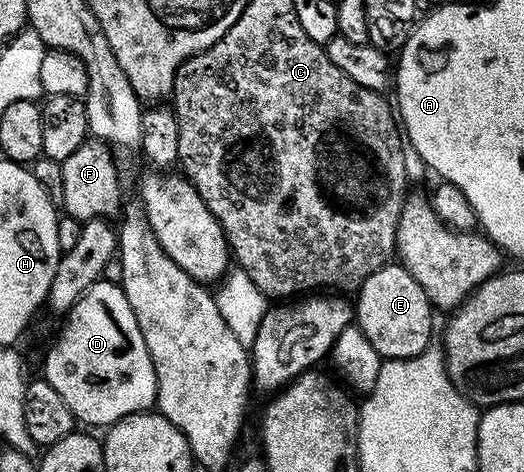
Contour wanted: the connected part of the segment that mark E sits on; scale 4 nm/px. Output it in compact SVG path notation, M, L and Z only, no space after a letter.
M392 261L380 267L361 285L354 295L354 323L381 360L416 358L428 347L434 334L434 308L428 294L410 277L408 270Z

